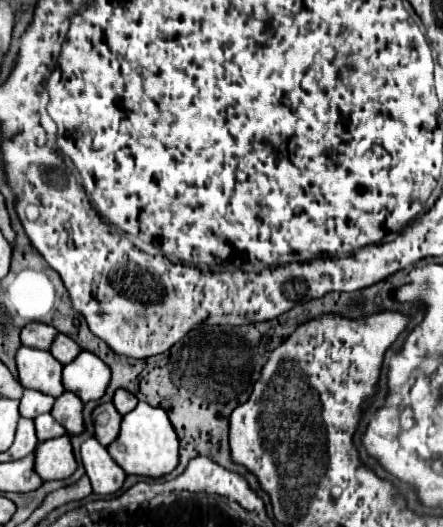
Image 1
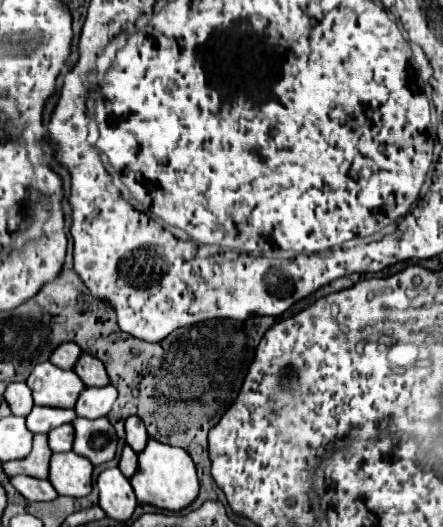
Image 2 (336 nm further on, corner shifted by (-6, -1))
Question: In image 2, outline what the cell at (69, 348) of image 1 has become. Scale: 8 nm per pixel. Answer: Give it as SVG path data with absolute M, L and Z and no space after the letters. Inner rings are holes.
M90 353L80 355L80 359L74 365L74 371L84 381L84 385L88 385L88 387L102 387L104 383L110 383L102 361L92 357Z

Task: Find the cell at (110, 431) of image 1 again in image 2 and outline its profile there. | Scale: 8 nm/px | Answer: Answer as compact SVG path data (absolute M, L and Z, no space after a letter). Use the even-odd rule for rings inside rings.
M124 445L118 467L120 467L120 471L122 471L126 477L130 477L130 475L136 471L136 467L138 467L138 455L134 453L134 449L132 449L130 445Z

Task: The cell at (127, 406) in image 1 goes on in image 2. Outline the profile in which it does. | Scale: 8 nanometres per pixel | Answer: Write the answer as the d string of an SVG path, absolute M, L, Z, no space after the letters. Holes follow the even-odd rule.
M130 415L130 417L126 419L126 443L128 443L134 451L138 451L138 449L144 447L146 441L148 441L148 433L146 433L146 427L144 427L142 419Z

